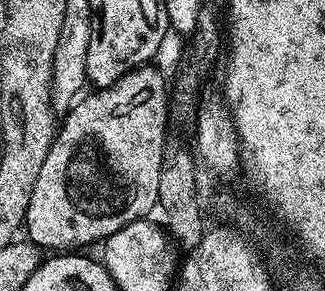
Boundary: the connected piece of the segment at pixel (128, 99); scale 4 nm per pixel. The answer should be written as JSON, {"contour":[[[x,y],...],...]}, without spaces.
{"contour":[[[154,65],[137,67],[135,71],[129,71],[120,81],[116,81],[111,87],[91,90],[83,94],[75,102],[69,111],[65,112],[63,121],[57,128],[54,143],[48,149],[48,157],[44,157],[44,165],[40,165],[40,177],[36,177],[36,185],[32,189],[32,197],[28,201],[24,235],[29,242],[35,243],[39,249],[86,249],[89,243],[101,244],[117,230],[123,229],[130,222],[145,219],[151,214],[150,210],[158,207],[158,186],[160,185],[160,165],[162,164],[162,151],[165,149],[168,136],[166,136],[166,113],[172,101],[171,92],[168,90],[168,79],[154,68]]]}

